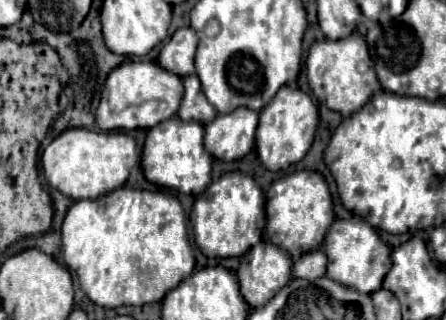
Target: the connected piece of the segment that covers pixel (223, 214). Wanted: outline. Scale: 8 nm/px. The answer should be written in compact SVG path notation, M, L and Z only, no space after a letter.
M228 171L218 181L210 183L206 193L200 193L194 201L190 223L194 239L206 257L240 257L262 237L264 217L264 193L256 181L242 171Z

